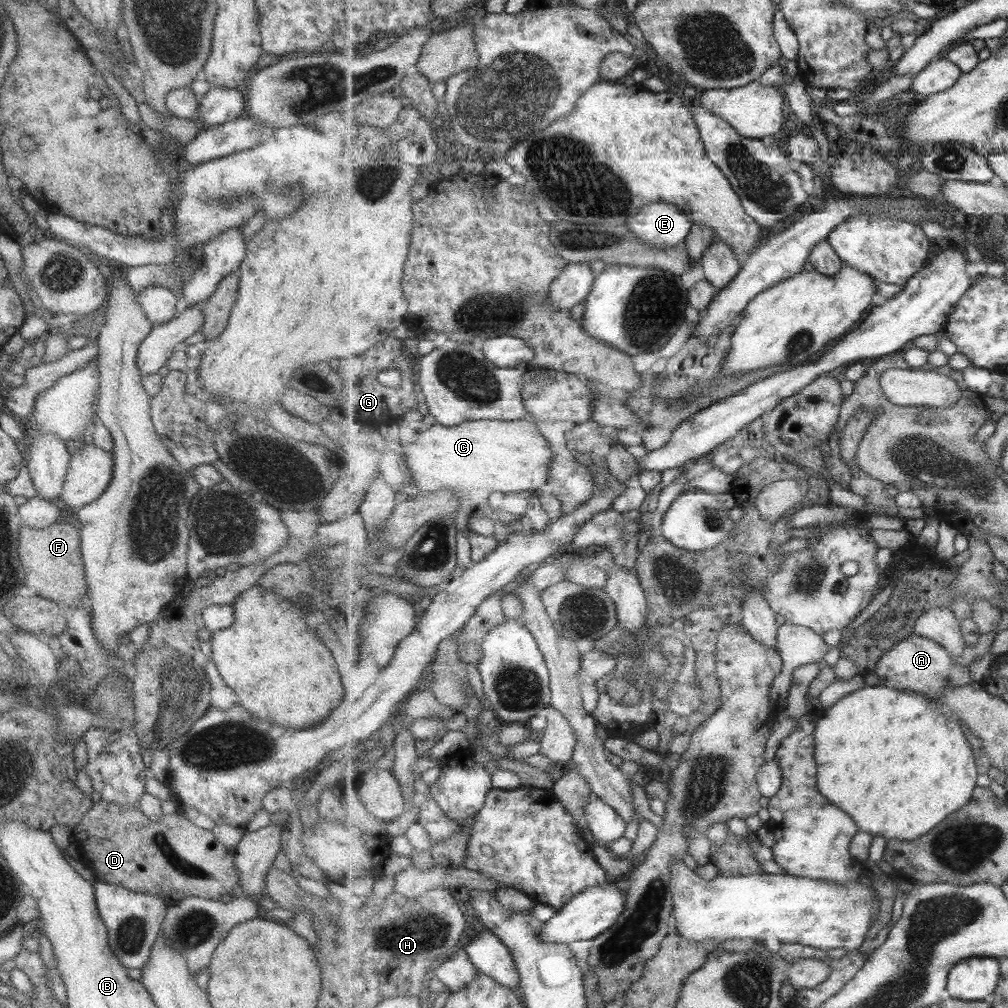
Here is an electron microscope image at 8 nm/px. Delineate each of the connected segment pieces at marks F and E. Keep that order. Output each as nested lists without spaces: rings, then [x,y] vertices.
[[[61,518],[44,529],[21,524],[17,552],[25,573],[25,589],[20,590],[18,595],[30,592],[53,601],[66,612],[81,604],[86,584],[80,555],[80,534],[70,521]]]
[[[656,202],[640,208],[637,216],[629,218],[625,225],[641,241],[661,249],[684,244],[691,234],[693,221],[679,206],[667,202]]]

